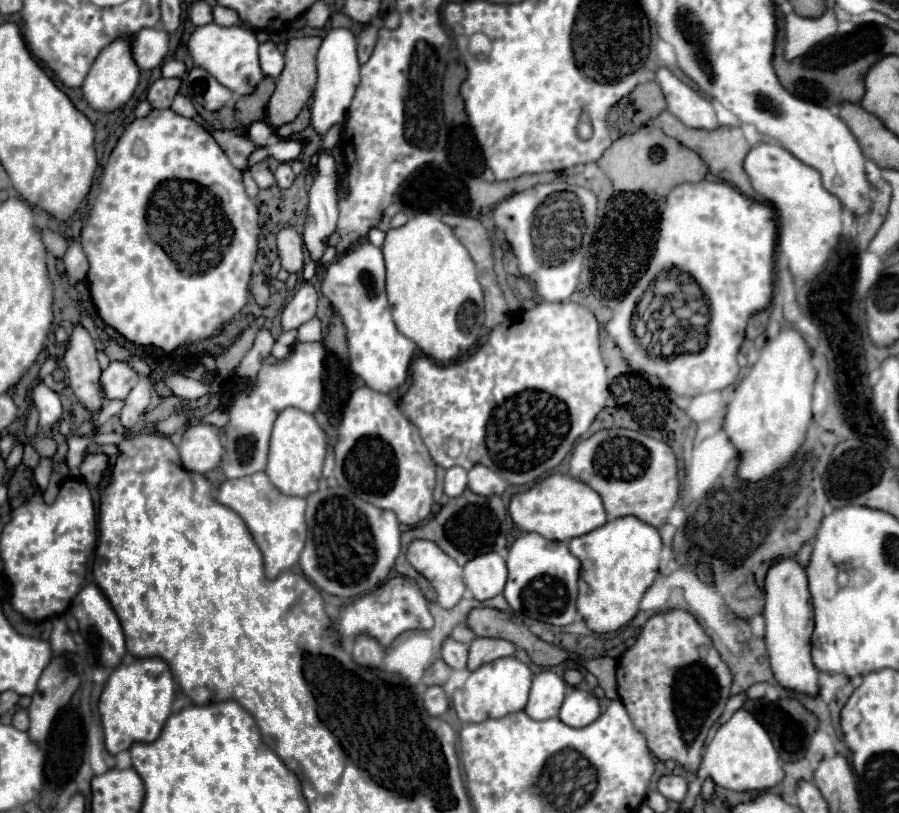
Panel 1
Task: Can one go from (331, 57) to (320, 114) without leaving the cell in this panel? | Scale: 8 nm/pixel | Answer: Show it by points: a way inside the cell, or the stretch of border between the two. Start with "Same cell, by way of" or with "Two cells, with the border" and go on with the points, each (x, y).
Same cell, by way of (325, 85)

